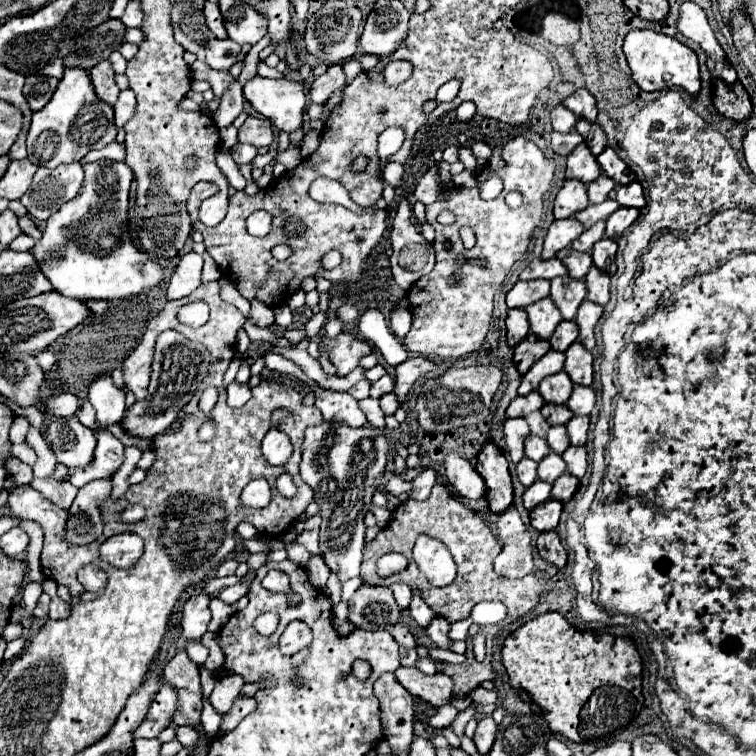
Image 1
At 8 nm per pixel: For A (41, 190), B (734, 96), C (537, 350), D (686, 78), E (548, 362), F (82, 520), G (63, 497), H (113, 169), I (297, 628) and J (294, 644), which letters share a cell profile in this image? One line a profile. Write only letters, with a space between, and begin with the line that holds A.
A
B
C
D
E
F
G
H
I J

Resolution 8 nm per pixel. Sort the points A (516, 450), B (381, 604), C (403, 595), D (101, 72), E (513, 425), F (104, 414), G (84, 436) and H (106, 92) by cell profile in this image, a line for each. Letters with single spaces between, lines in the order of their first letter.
A E
B
C
D H
F
G

